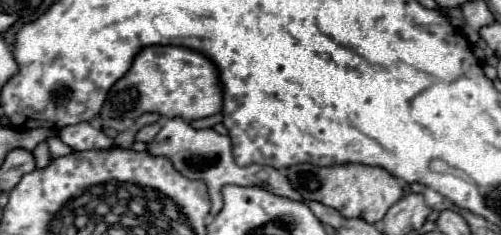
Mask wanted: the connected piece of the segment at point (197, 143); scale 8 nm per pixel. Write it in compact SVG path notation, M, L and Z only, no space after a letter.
M176 117L176 119L168 119L164 123L164 127L160 129L160 133L156 135L156 139L150 143L148 149L152 155L164 155L168 159L172 159L174 167L184 173L190 179L202 179L208 185L208 193L212 199L212 215L218 215L218 211L222 209L222 187L224 185L258 185L264 187L276 195L284 195L288 199L296 199L300 201L300 193L290 185L286 173L274 169L274 167L262 167L262 165L248 165L248 167L240 167L236 165L234 157L232 157L232 141L226 135L218 135L214 129L194 129L190 127L184 119Z

